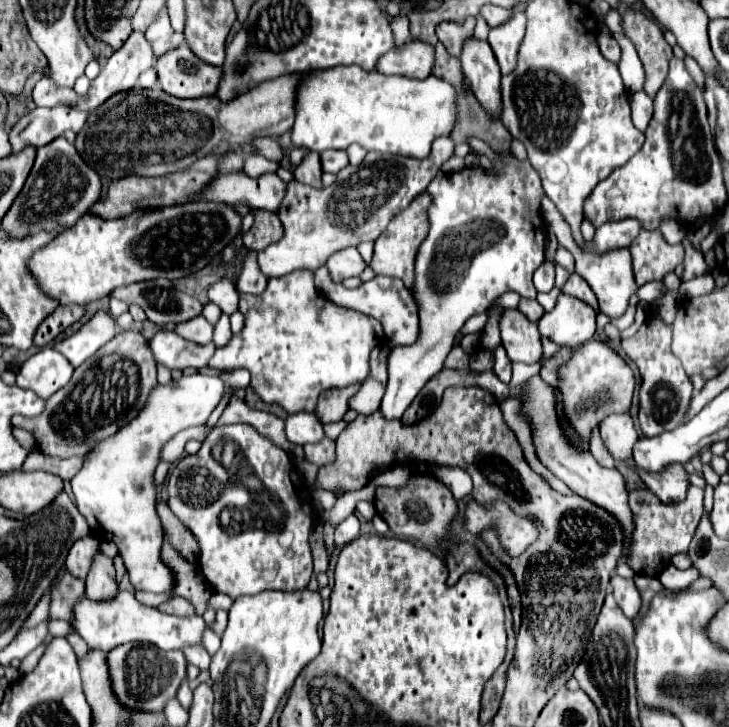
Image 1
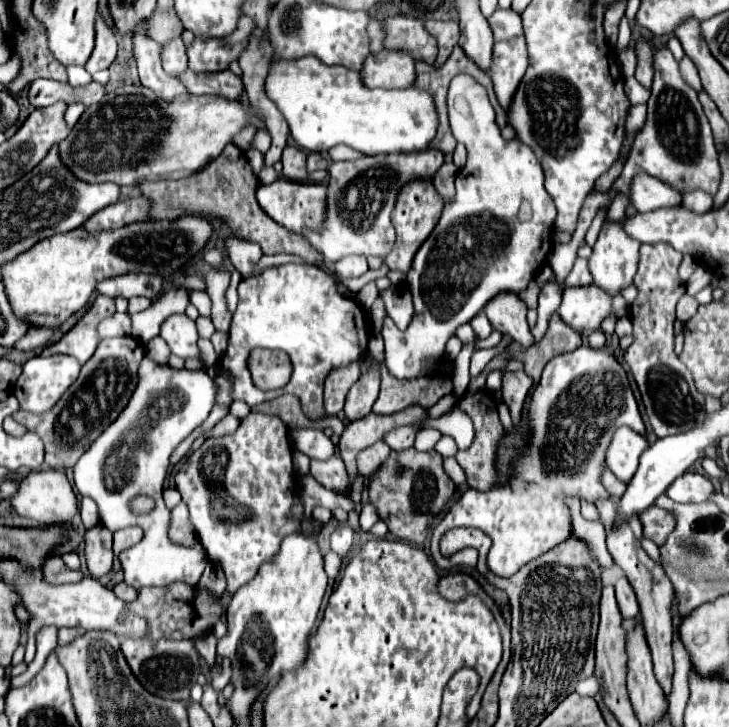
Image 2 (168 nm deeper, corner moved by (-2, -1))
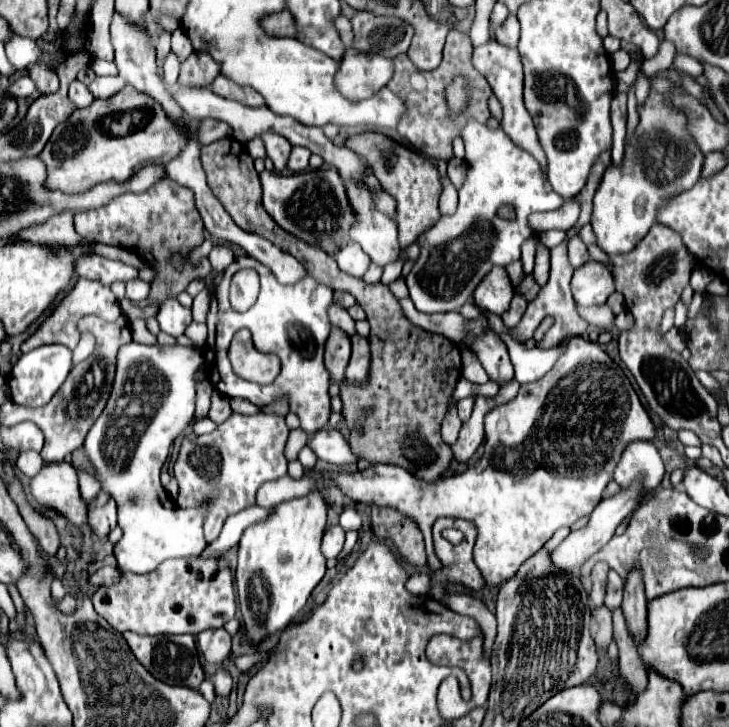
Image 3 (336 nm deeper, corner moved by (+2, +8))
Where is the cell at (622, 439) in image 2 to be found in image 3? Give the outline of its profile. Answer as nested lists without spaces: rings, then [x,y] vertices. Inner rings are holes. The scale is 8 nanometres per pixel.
[[[634,440],[630,442],[614,470],[614,480],[624,488],[634,480],[638,474],[644,476],[644,494],[656,490],[664,476],[664,464],[656,446],[648,440]]]

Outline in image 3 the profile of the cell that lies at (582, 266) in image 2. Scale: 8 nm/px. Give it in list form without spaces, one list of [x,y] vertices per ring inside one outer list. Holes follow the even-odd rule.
[[[574,236],[570,242],[568,242],[568,260],[572,264],[572,268],[580,268],[584,266],[586,262],[590,262],[590,254],[586,250],[586,244]]]

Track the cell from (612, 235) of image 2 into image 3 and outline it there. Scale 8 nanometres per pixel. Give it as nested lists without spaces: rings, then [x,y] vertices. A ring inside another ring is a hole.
[[[650,92],[646,104],[638,108],[640,124],[632,142],[626,148],[624,162],[620,168],[610,166],[604,172],[600,188],[593,198],[590,224],[600,246],[608,256],[628,254],[646,236],[652,224],[656,224],[656,208],[676,196],[678,192],[690,190],[702,170],[702,152],[686,140],[682,132],[682,116],[666,108],[666,98],[658,92]]]

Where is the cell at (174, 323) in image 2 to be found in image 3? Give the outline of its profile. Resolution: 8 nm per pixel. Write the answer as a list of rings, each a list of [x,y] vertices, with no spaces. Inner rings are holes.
[[[166,300],[160,310],[158,310],[158,324],[162,328],[162,332],[178,338],[184,334],[184,330],[188,328],[188,324],[192,322],[192,310],[184,308],[178,300]]]

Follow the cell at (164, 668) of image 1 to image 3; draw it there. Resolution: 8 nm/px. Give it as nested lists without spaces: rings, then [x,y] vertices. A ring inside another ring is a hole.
[[[124,632],[124,638],[132,650],[132,654],[138,658],[138,662],[160,682],[172,684],[172,686],[188,686],[198,688],[204,680],[204,670],[198,662],[196,642],[192,634],[182,636],[138,636],[134,632]]]

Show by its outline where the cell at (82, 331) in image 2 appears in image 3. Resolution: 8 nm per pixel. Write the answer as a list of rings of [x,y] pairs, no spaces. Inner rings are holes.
[[[78,280],[76,286],[72,288],[72,292],[68,292],[64,296],[64,300],[56,306],[56,310],[52,312],[52,316],[22,344],[22,352],[30,352],[38,346],[44,346],[44,344],[64,344],[68,346],[70,350],[74,350],[78,346],[78,340],[80,340],[80,332],[78,332],[78,320],[88,316],[88,314],[94,314],[102,320],[118,320],[120,318],[120,310],[118,310],[118,302],[112,294],[112,290],[104,284],[98,284],[96,280]]]

